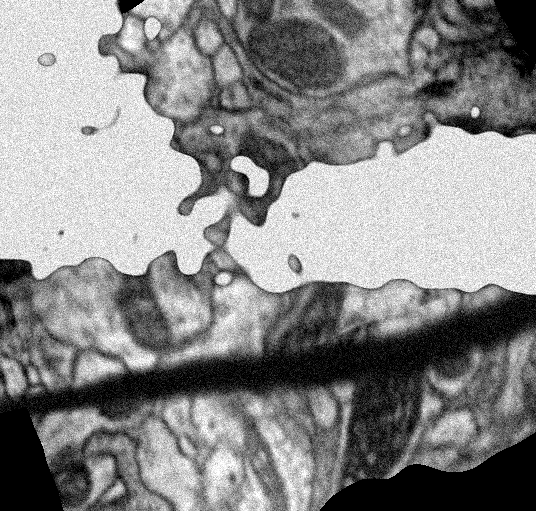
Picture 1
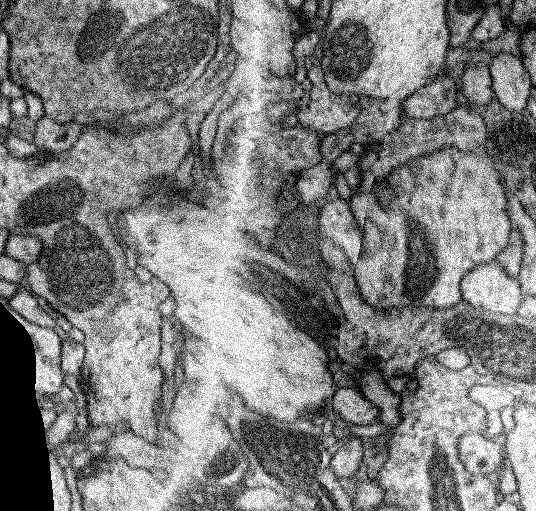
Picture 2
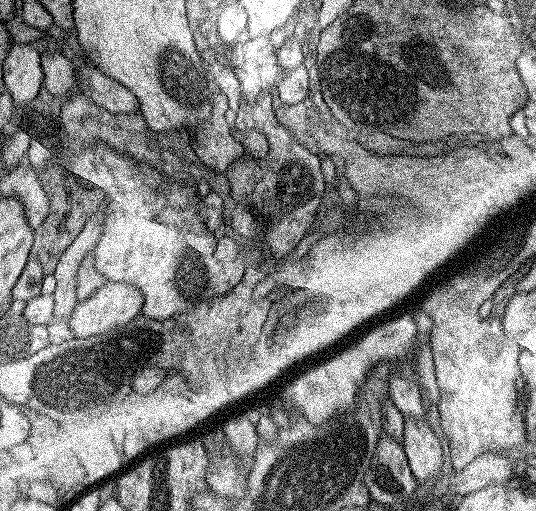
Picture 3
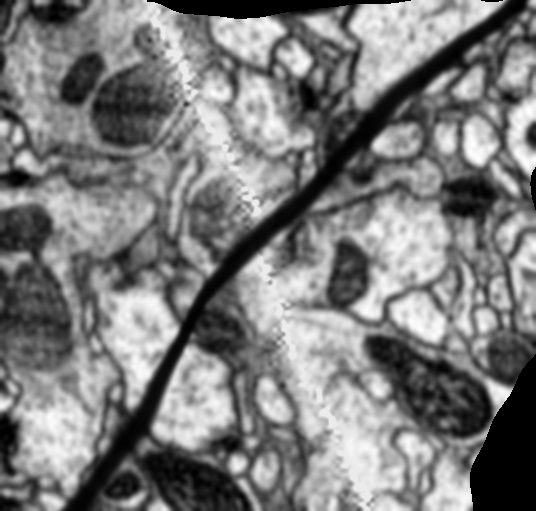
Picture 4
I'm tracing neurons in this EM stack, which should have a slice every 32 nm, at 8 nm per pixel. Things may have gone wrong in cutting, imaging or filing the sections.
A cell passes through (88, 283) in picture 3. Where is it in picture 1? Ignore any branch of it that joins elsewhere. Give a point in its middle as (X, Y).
(60, 357)

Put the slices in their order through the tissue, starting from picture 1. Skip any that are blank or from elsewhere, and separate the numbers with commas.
1, 4, 2, 3

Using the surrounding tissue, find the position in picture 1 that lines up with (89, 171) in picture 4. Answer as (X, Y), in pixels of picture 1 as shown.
(366, 100)

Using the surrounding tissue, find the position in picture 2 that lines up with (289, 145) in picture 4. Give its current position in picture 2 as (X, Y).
(296, 68)

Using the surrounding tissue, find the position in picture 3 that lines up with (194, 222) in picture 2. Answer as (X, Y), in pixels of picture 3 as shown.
(339, 250)

